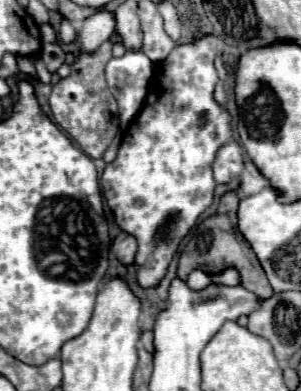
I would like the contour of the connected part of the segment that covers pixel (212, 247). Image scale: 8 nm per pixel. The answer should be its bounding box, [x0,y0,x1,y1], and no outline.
[177,191,273,297]

